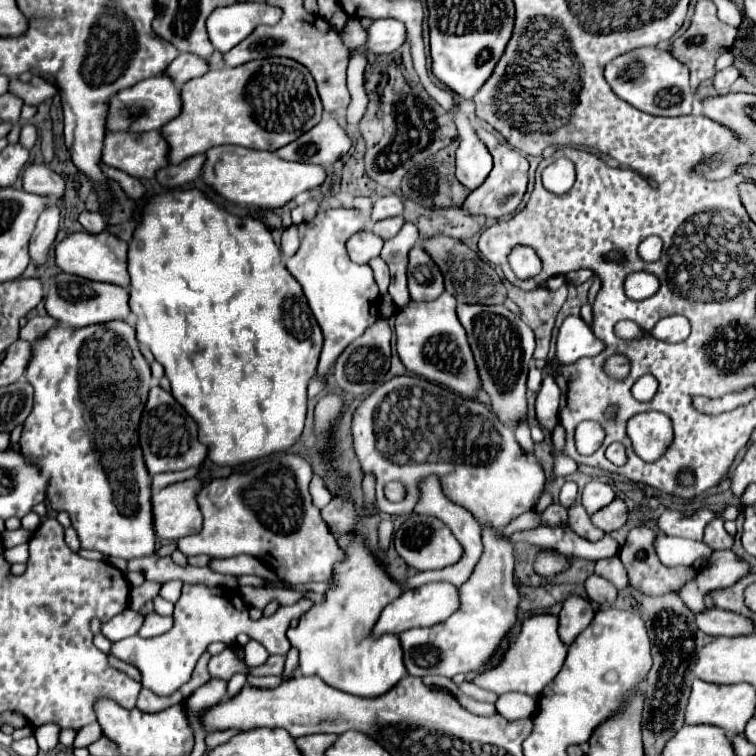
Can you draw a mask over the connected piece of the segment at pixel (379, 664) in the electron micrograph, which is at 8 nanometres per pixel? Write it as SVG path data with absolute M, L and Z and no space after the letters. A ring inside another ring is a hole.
M336 492L332 502L326 508L322 508L322 518L328 522L334 536L340 538L340 536L350 534L354 538L346 546L340 546L340 550L344 552L344 560L336 562L336 566L334 566L330 586L324 592L324 602L312 604L312 608L298 618L296 626L288 628L286 636L288 636L290 644L300 652L300 670L304 676L318 674L324 682L328 682L328 686L336 686L348 694L374 698L374 696L388 692L392 686L396 686L396 682L400 678L406 676L406 666L402 660L402 646L400 646L398 634L382 634L380 638L372 636L372 628L374 628L380 612L384 610L384 606L388 602L396 600L402 594L402 586L390 578L390 574L382 566L382 560L370 550L370 544L364 538L364 534L360 534L364 516L354 506L352 500L346 500L340 492Z

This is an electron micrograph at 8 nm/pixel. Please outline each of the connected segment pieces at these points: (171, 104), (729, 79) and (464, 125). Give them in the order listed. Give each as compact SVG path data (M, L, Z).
M156 76L148 78L144 82L138 82L136 86L122 90L110 100L110 112L108 112L108 130L136 130L136 132L148 132L148 130L160 130L164 124L174 120L182 112L182 100L180 100L180 88L174 86L170 76Z
M728 66L728 68L720 70L720 72L714 76L714 86L716 86L716 90L722 90L722 88L732 86L738 76L740 76L740 70L738 70L736 66Z
M456 102L452 111L460 142L456 150L456 178L466 188L476 190L492 170L492 156L488 154L488 148L476 138L469 119L462 113Z

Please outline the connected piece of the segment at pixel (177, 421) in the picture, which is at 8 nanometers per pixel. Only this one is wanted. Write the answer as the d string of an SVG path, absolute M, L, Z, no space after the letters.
M154 386L148 396L140 422L140 446L150 476L200 466L208 454L208 448L198 440L198 424L194 418L190 418L190 414L176 404L176 398L160 386Z

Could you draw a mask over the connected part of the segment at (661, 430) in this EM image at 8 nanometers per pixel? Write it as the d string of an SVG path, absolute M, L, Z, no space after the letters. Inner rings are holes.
M644 412L628 420L628 436L636 454L646 462L660 458L668 444L672 444L672 422L662 412Z

